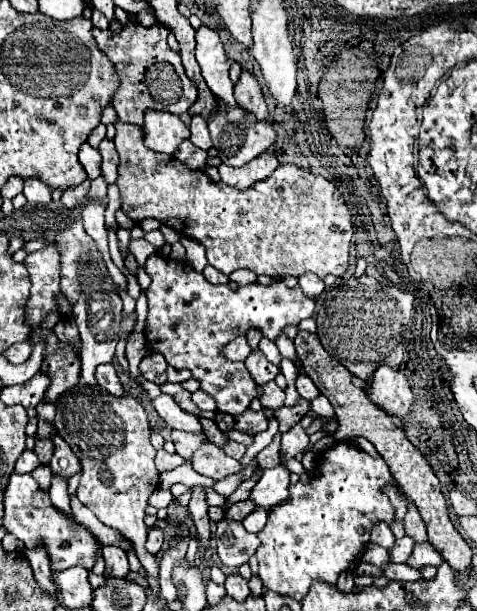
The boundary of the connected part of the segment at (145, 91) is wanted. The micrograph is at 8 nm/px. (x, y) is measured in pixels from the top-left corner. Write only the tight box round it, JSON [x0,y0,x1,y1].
[91,22,197,126]

